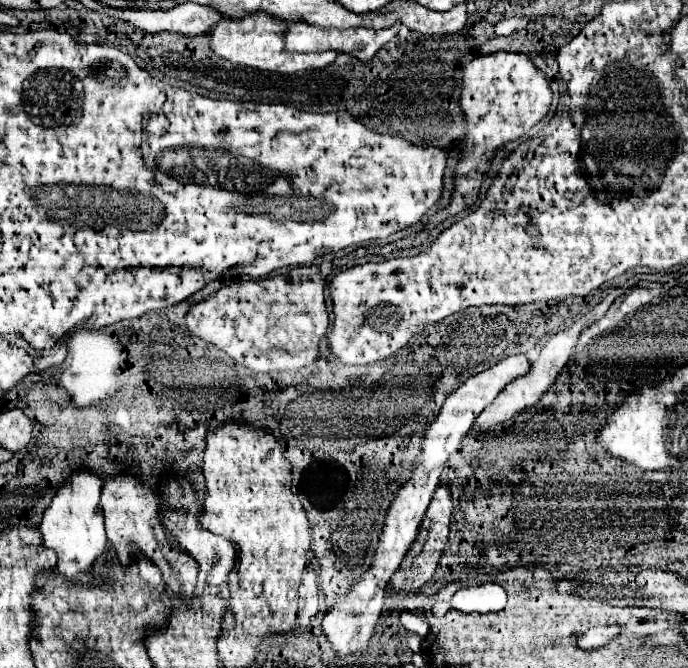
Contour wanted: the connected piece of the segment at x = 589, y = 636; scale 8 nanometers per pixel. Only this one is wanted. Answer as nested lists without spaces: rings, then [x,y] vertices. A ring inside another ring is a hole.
[[[596,626],[596,628],[590,628],[588,632],[578,634],[574,638],[576,638],[578,648],[590,652],[590,650],[604,648],[608,642],[618,638],[620,632],[622,632],[622,628],[618,628],[618,626]]]

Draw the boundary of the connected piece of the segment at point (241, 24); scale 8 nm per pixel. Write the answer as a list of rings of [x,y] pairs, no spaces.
[[[250,12],[244,18],[222,18],[216,28],[212,30],[210,48],[240,66],[282,72],[282,74],[296,74],[302,70],[316,70],[336,62],[338,52],[326,51],[320,54],[288,52],[284,46],[284,32],[288,24],[274,18],[268,12]]]

